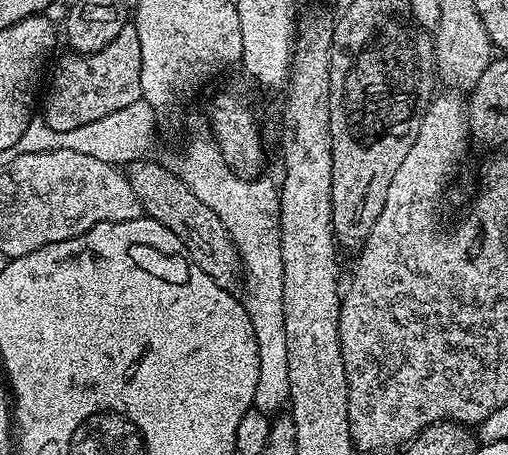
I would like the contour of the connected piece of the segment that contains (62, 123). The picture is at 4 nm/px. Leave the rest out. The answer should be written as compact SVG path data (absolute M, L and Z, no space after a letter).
M128 25L104 45L91 55L79 55L77 53L66 53L66 56L59 61L49 72L50 88L46 91L46 100L41 100L40 115L46 120L46 124L57 131L67 131L68 129L80 129L80 125L88 125L92 121L100 121L100 117L108 117L108 113L116 113L116 109L125 109L127 105L132 105L132 101L142 98L140 89L140 61L142 60L140 51L140 37L136 37L136 29L133 25Z

